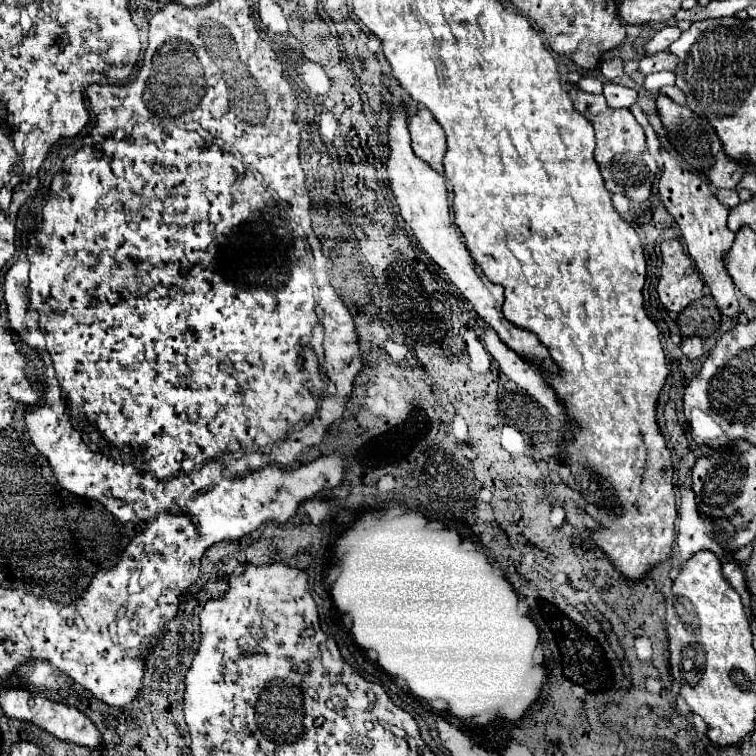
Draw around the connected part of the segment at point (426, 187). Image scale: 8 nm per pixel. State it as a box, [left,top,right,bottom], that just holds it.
[387,104,549,362]

